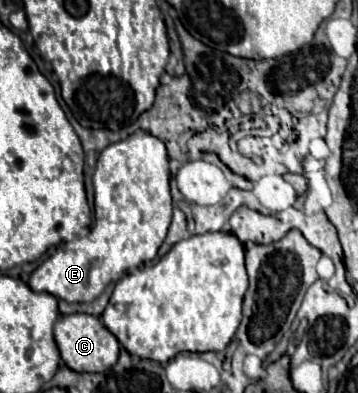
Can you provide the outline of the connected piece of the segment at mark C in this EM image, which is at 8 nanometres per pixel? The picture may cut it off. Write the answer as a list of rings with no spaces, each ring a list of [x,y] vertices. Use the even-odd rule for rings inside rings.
[[[90,314],[60,316],[54,324],[54,340],[58,344],[58,350],[62,350],[64,364],[74,372],[104,372],[116,364],[120,352],[116,336],[110,334],[100,318],[94,318]]]

